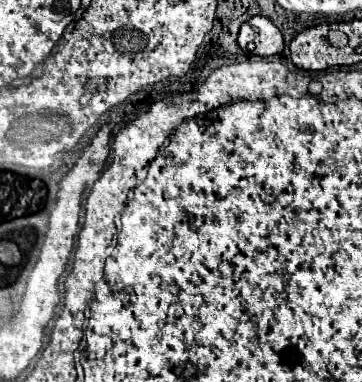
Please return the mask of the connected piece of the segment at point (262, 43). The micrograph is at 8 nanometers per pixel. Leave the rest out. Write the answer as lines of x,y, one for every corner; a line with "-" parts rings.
254,16
242,24
238,44
258,56
274,56
284,50
282,32
264,16

